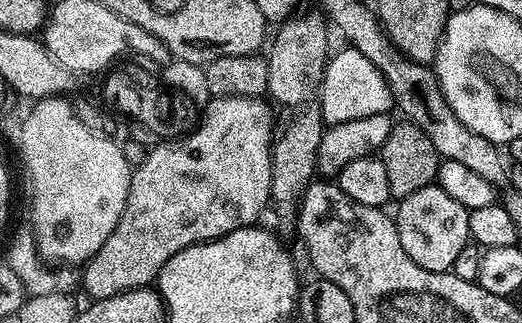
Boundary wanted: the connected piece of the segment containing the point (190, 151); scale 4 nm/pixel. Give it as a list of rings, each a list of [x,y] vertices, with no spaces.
[[[215,97],[204,106],[199,124],[184,140],[165,139],[157,143],[146,155],[145,162],[132,172],[123,215],[115,230],[82,270],[83,285],[92,300],[152,286],[171,255],[200,241],[214,241],[236,229],[258,224],[257,216],[270,204],[275,140],[272,107],[261,97]]]

